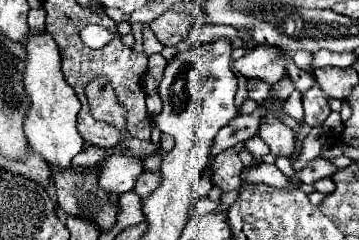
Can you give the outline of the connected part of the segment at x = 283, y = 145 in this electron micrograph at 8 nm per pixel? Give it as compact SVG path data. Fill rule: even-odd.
M274 101L272 105L268 105L268 113L260 123L258 135L270 147L270 153L262 157L264 163L274 163L280 155L290 157L294 153L294 131L276 117L278 111L282 111L282 103Z

